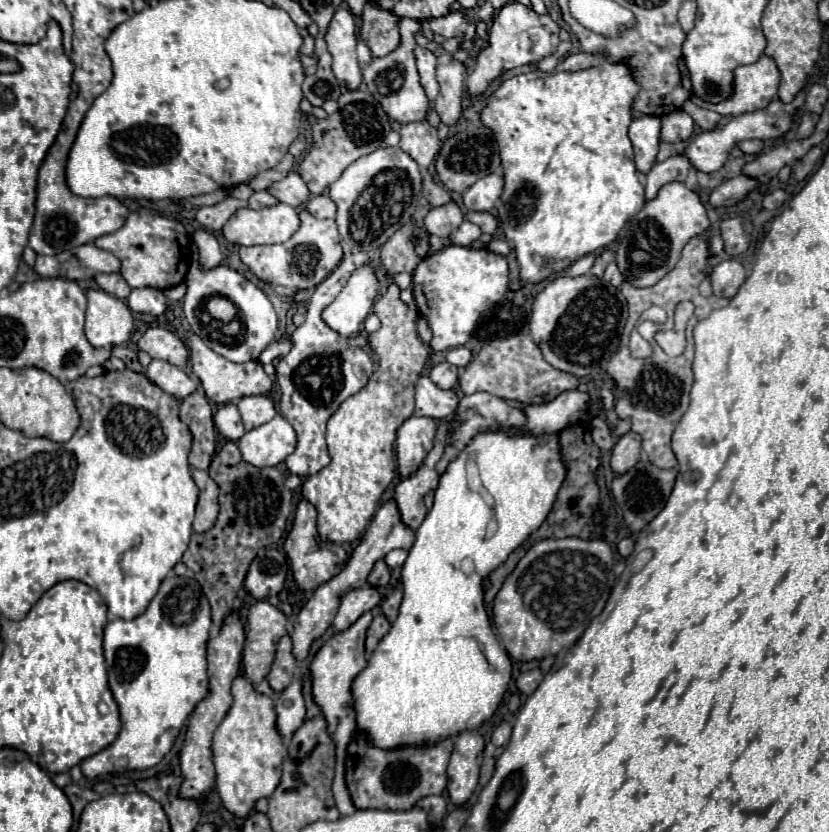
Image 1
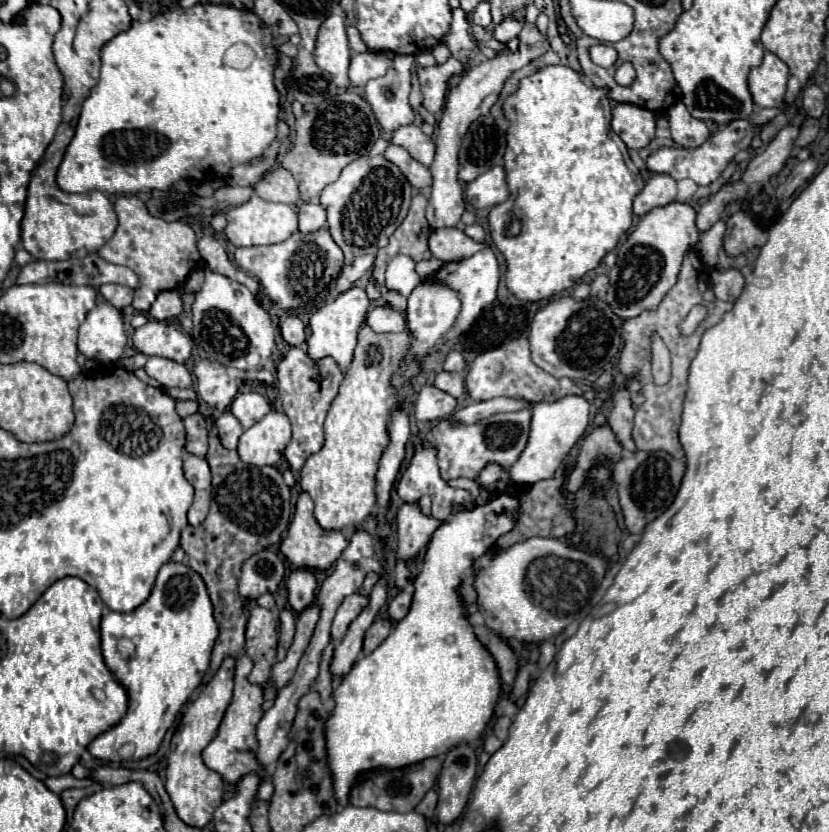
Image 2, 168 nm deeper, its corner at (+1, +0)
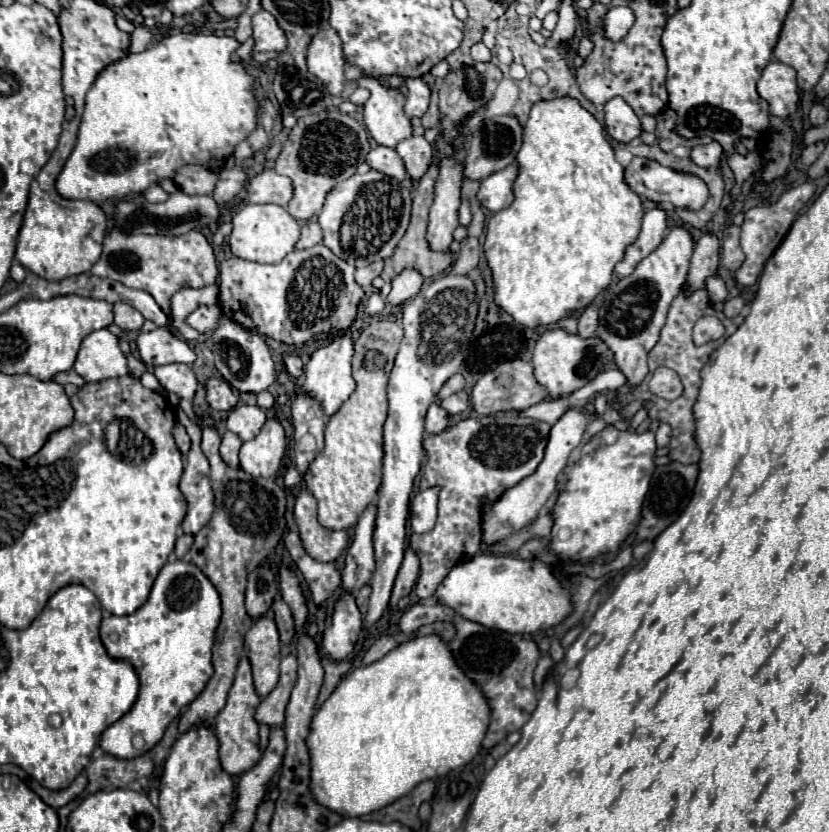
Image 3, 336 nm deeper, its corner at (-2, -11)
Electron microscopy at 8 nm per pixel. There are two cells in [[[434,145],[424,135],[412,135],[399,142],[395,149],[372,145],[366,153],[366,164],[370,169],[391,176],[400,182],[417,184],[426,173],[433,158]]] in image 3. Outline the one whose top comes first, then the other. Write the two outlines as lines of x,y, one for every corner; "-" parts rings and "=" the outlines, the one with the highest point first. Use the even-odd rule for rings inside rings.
412,135
395,146
395,151
403,162
409,177
408,182
417,184
426,173
433,158
434,145
427,142
424,135
=
374,144
370,152
366,153
365,161
370,169
378,170
400,182
408,182
409,177
403,167
402,159
393,148

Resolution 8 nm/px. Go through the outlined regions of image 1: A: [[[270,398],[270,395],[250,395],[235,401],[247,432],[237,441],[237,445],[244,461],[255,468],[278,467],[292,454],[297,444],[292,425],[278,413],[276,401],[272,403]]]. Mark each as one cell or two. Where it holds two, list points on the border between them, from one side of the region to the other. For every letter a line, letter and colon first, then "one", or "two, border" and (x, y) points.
A: two, border (277, 412), (272, 418), (251, 428), (247, 432)

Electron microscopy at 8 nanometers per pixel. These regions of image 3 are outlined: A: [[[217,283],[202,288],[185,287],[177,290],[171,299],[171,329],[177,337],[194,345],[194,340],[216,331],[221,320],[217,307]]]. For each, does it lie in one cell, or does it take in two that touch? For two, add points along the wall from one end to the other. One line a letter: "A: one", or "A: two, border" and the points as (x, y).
A: two, border (215, 306), (200, 305), (185, 319), (200, 337)

